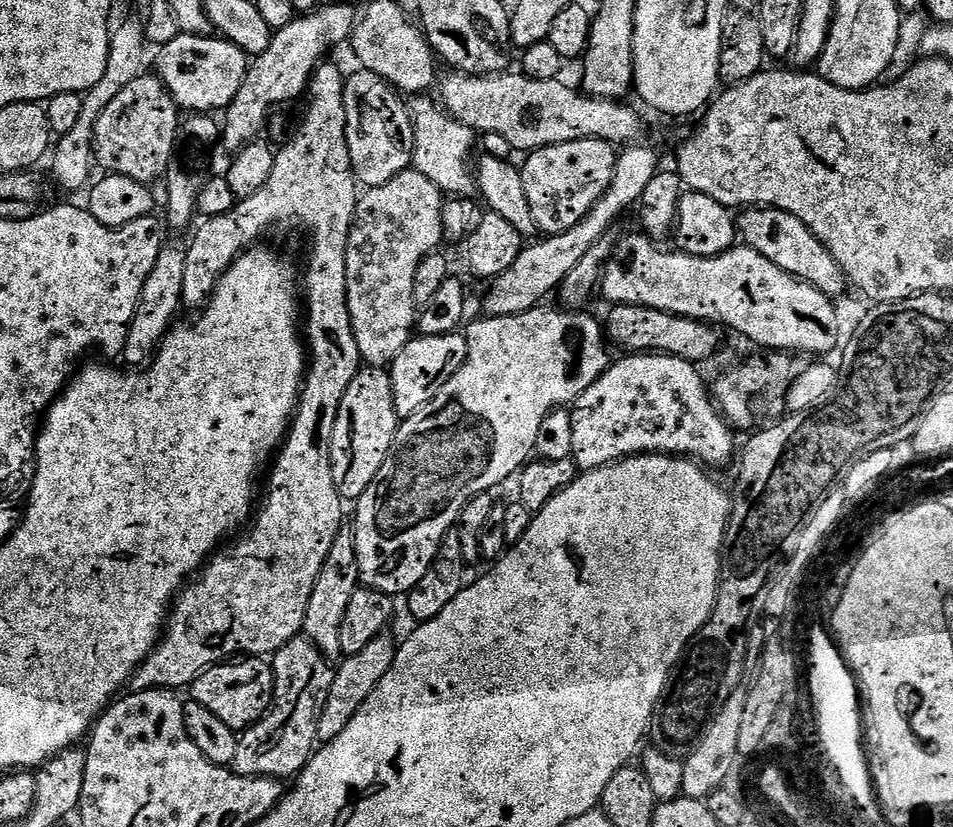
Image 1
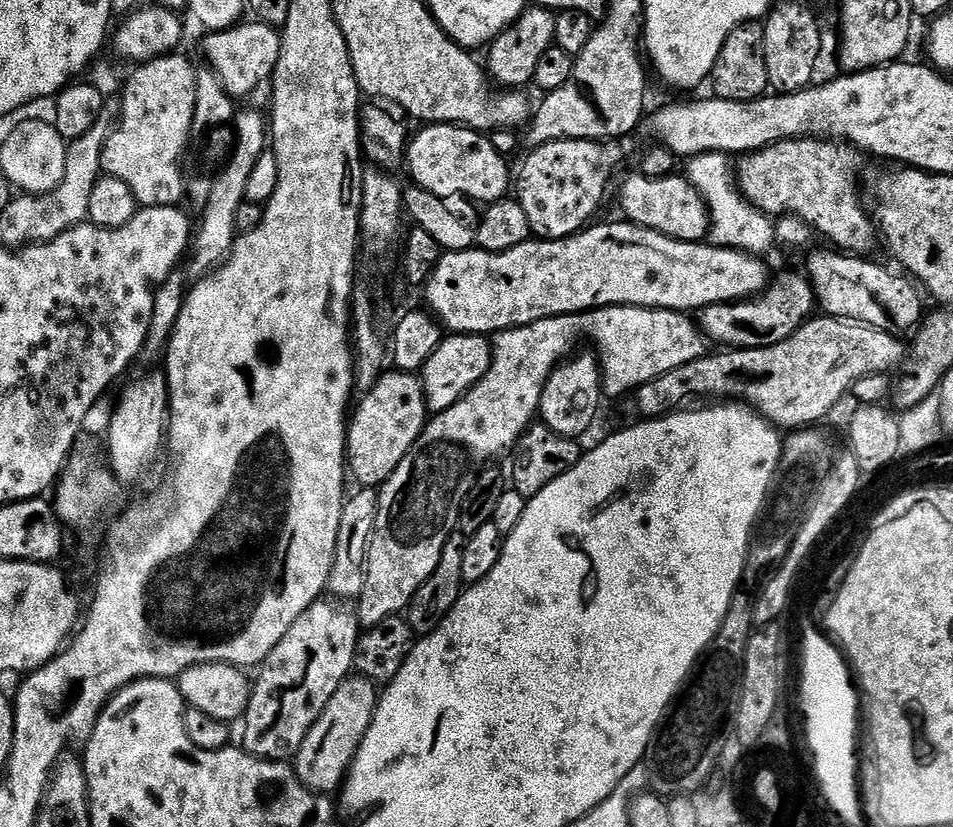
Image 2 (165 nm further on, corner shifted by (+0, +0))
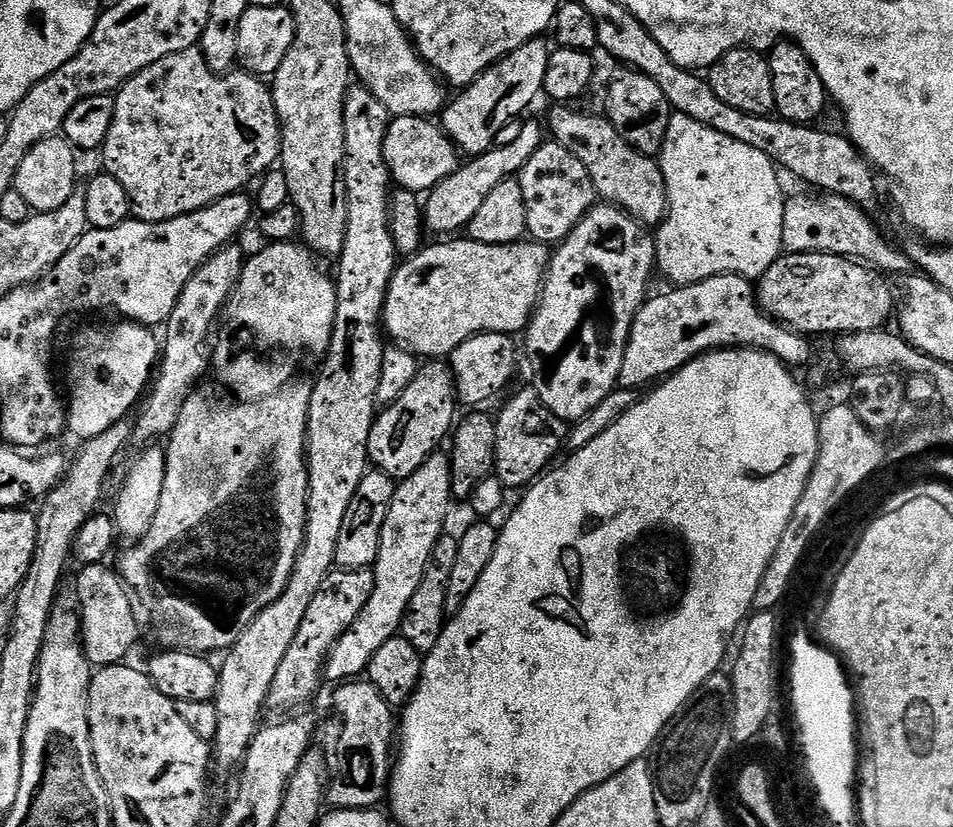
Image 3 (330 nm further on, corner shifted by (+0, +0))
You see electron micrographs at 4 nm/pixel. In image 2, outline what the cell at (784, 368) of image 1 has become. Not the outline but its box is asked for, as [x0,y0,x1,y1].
[631,314,906,430]

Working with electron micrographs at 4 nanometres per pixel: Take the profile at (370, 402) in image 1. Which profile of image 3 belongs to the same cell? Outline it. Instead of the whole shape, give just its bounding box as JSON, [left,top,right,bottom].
[369,362,458,482]

